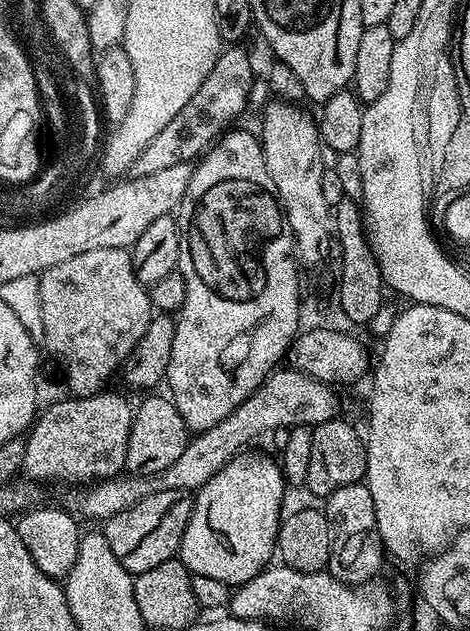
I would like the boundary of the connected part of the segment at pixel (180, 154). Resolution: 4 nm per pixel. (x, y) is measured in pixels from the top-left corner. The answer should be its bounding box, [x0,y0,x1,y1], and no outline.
[129,45,255,177]

